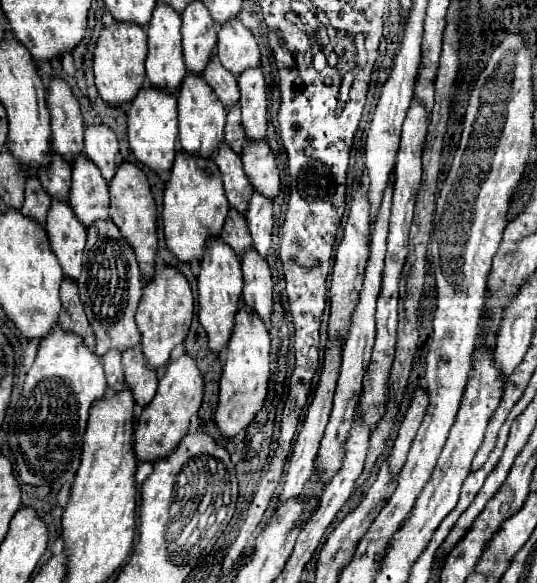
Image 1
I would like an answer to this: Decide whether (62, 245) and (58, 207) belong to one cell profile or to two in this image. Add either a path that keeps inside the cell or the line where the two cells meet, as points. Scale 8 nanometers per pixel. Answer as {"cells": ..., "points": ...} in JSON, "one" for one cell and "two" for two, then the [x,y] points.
{"cells":"one","points":[[59,226]]}

